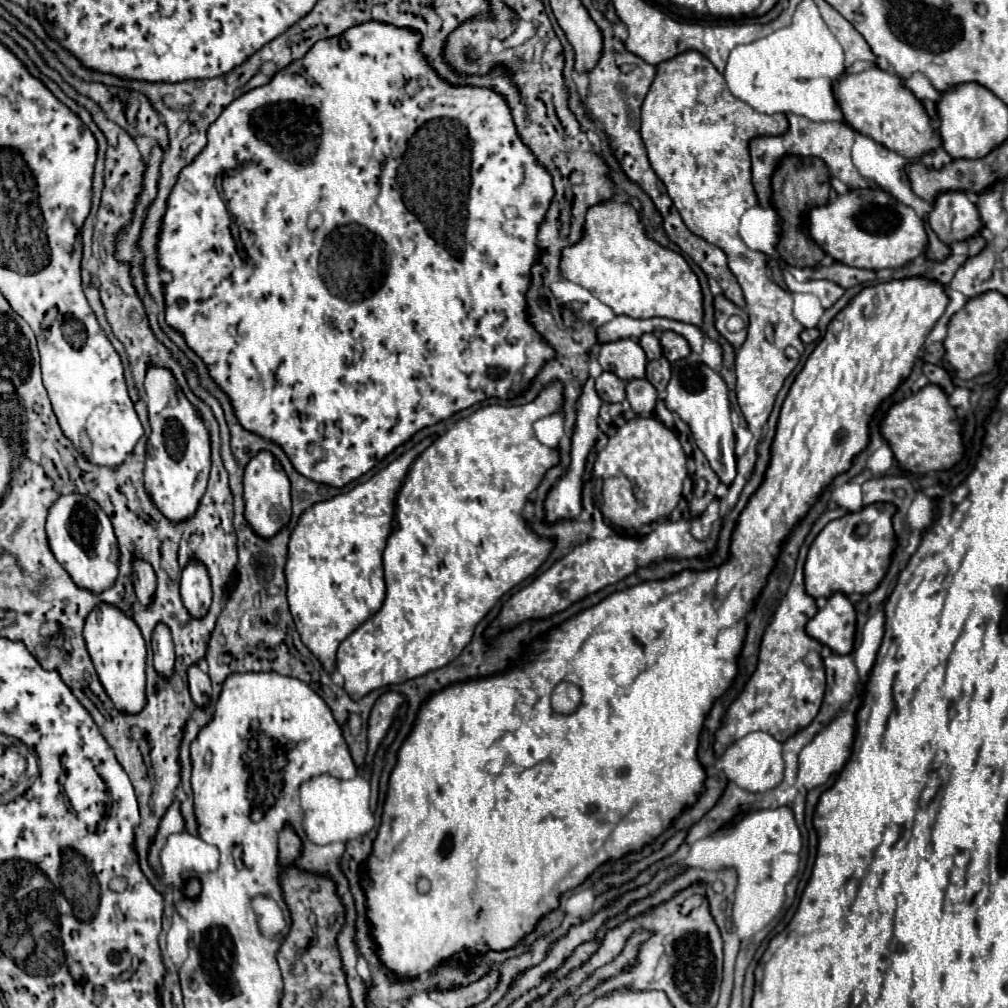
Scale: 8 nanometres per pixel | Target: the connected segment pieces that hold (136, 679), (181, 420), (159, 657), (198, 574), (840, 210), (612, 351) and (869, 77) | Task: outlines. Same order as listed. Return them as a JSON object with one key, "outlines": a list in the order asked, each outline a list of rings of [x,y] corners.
{"outlines":[[[[102,601],[98,603],[90,615],[86,617],[84,625],[84,641],[88,647],[88,653],[92,657],[92,663],[96,667],[96,673],[100,677],[100,683],[104,685],[108,697],[114,701],[114,705],[120,711],[138,713],[146,705],[146,643],[142,639],[140,627],[134,623],[130,615],[126,615],[122,609]]],[[[148,363],[146,369],[146,379],[144,379],[144,389],[146,389],[146,405],[148,405],[148,419],[150,419],[150,437],[148,437],[148,455],[146,465],[144,465],[144,485],[148,495],[154,499],[154,505],[174,521],[182,521],[190,515],[194,515],[200,497],[206,491],[208,483],[208,473],[210,473],[210,433],[196,411],[196,407],[186,399],[182,389],[176,385],[174,375],[170,369]]],[[[158,623],[152,633],[152,651],[154,651],[154,667],[160,675],[172,675],[174,669],[174,645],[170,629],[164,623]]],[[[190,559],[186,563],[186,567],[182,571],[182,579],[180,579],[180,593],[182,593],[184,607],[194,617],[206,615],[206,611],[210,607],[212,591],[210,591],[208,571],[198,559]]],[[[850,189],[822,207],[812,207],[808,211],[808,231],[816,245],[838,263],[872,271],[902,267],[926,247],[922,219],[912,207],[906,207],[882,189]]],[[[634,339],[602,343],[596,359],[604,371],[616,373],[624,381],[644,377],[644,351]]],[[[878,67],[864,69],[862,73],[844,73],[834,83],[834,95],[844,121],[854,131],[870,135],[874,141],[882,143],[894,153],[916,159],[926,151],[940,147],[940,139],[930,127],[930,119],[922,103],[910,93],[910,89],[906,89],[904,81],[898,75],[892,75]]]]}

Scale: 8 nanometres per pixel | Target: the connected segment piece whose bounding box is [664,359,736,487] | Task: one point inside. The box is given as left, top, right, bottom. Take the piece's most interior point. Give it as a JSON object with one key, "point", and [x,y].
{"point":[698,394]}

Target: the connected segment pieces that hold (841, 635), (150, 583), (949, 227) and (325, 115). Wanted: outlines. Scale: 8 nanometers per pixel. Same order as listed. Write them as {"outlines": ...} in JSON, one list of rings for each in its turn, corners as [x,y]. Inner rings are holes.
{"outlines":[[[[834,593],[828,597],[826,607],[820,609],[808,623],[806,633],[830,647],[834,653],[848,655],[852,653],[856,631],[856,611],[846,595]]],[[[134,559],[132,561],[132,577],[134,577],[134,589],[138,595],[138,601],[142,605],[150,603],[150,599],[154,595],[154,587],[156,587],[156,575],[154,575],[152,565],[144,559]]],[[[964,191],[938,193],[932,201],[928,223],[946,245],[958,239],[968,239],[982,229],[978,209]]],[[[362,23],[346,31],[346,35],[318,41],[304,59],[298,59],[298,63],[290,63],[290,67],[274,75],[268,85],[252,89],[234,99],[226,107],[226,111],[222,111],[222,115],[210,125],[208,145],[204,147],[202,155],[198,155],[198,159],[194,159],[190,167],[182,169],[178,183],[170,193],[168,209],[162,219],[158,257],[160,267],[172,273],[172,281],[164,285],[166,323],[178,329],[184,335],[188,347],[204,359],[212,379],[230,397],[238,421],[244,425],[244,429],[276,441],[286,451],[286,455],[290,455],[294,469],[304,477],[334,487],[344,487],[350,481],[362,477],[380,459],[408,441],[416,431],[448,419],[456,411],[468,409],[488,397],[508,399],[521,394],[530,379],[538,373],[538,369],[550,359],[550,355],[554,355],[554,351],[546,347],[542,339],[538,339],[538,333],[530,327],[530,323],[526,323],[524,301],[526,287],[530,283],[530,263],[534,263],[538,223],[542,223],[542,215],[546,213],[546,207],[550,205],[550,199],[554,195],[550,173],[542,171],[542,167],[534,163],[534,155],[520,141],[506,101],[490,89],[452,87],[438,79],[422,59],[418,41],[420,35],[414,31],[402,31],[386,23]],[[266,101],[298,101],[308,107],[320,107],[322,133],[318,137],[316,153],[306,163],[284,157],[270,143],[254,135],[250,127],[252,113],[258,107],[264,107]],[[408,133],[416,135],[408,139]],[[314,211],[322,215],[322,225],[318,229],[308,229],[308,215]],[[418,213],[424,213],[424,223],[420,221]],[[344,225],[358,225],[358,231],[348,231],[354,237],[348,237],[348,233],[344,237],[340,233],[338,253],[338,227]],[[346,253],[352,253],[354,263],[358,263],[360,257],[362,269],[346,269]]]]}

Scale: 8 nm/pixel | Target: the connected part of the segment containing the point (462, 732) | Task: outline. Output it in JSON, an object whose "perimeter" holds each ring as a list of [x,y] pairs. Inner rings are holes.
{"perimeter":[[[906,277],[898,281],[864,287],[830,321],[824,339],[816,345],[816,349],[808,357],[804,369],[796,377],[782,405],[778,431],[772,445],[772,461],[766,471],[766,479],[762,487],[752,495],[750,503],[746,505],[746,509],[738,519],[738,527],[732,535],[732,547],[730,547],[732,557],[726,565],[702,573],[684,571],[678,577],[672,577],[668,581],[644,581],[636,587],[614,593],[606,597],[602,603],[562,623],[546,639],[538,639],[532,645],[530,663],[522,663],[504,675],[448,685],[440,693],[434,693],[422,705],[410,737],[404,741],[402,749],[398,751],[398,763],[390,775],[382,825],[374,841],[372,855],[366,861],[368,875],[362,883],[368,897],[368,909],[370,909],[368,917],[374,925],[378,955],[382,963],[386,963],[386,967],[396,971],[398,975],[416,977],[420,973],[428,973],[436,963],[444,959],[450,957],[468,959],[468,951],[472,951],[472,955],[480,955],[486,949],[500,951],[500,949],[514,947],[518,939],[522,939],[544,913],[548,913],[558,905],[558,897],[564,891],[580,885],[596,867],[600,867],[608,859],[618,859],[624,853],[638,851],[644,843],[650,843],[672,823],[674,817],[678,817],[678,811],[682,811],[686,803],[694,803],[694,795],[702,791],[702,783],[706,777],[696,757],[698,735],[702,731],[702,723],[712,703],[730,687],[732,679],[736,677],[736,669],[738,669],[736,657],[740,655],[744,633],[746,633],[744,615],[754,607],[754,595],[758,595],[758,587],[762,587],[762,575],[766,575],[766,567],[770,567],[770,559],[778,555],[778,543],[782,543],[782,535],[786,535],[786,531],[790,531],[790,527],[794,527],[794,523],[798,523],[798,519],[806,515],[810,503],[814,503],[814,499],[818,499],[818,495],[822,493],[822,487],[826,487],[826,483],[830,483],[834,475],[846,471],[846,467],[850,467],[850,459],[858,451],[862,451],[862,447],[866,447],[868,421],[872,413],[876,411],[880,401],[884,401],[890,393],[894,393],[894,389],[910,375],[918,349],[924,345],[936,321],[944,315],[946,305],[948,305],[948,295],[942,283],[926,277]],[[562,681],[570,681],[582,691],[582,705],[572,715],[554,713],[550,707],[550,695],[554,687]],[[418,877],[426,877],[430,881],[430,891],[426,895],[420,895],[416,891]]]}

